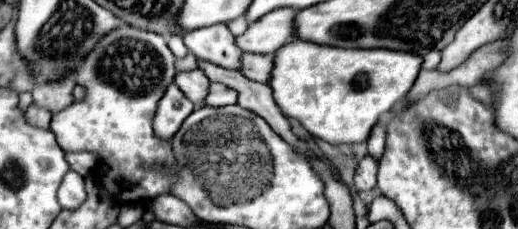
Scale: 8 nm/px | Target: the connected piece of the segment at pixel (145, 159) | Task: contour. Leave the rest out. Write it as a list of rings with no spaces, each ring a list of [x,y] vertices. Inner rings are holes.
[[[120,27],[112,35],[106,35],[98,47],[82,61],[78,67],[78,85],[86,87],[86,97],[82,101],[74,101],[66,111],[60,111],[52,117],[50,129],[56,135],[58,145],[64,151],[94,151],[100,157],[98,173],[102,177],[102,185],[112,193],[118,203],[132,203],[152,199],[156,195],[170,193],[170,183],[174,179],[176,163],[172,157],[172,147],[168,141],[160,141],[152,131],[152,115],[162,91],[174,81],[176,57],[166,45],[166,37],[152,31],[142,31],[136,27]],[[142,165],[162,165],[162,171],[144,171]]]

